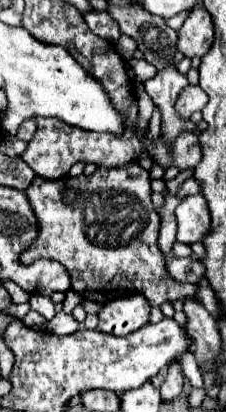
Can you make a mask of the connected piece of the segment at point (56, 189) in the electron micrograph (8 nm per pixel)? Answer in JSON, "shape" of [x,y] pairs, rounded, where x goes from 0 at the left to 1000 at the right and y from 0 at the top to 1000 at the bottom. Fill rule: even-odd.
{"shape":[[[571,393],[535,408],[429,408],[412,427],[288,427],[270,437],[199,437],[155,432],[146,447],[111,461],[146,515],[164,519],[173,563],[146,592],[102,617],[102,631],[164,631],[217,626],[279,641],[314,670],[314,704],[341,709],[358,723],[473,738],[509,723],[553,714],[633,714],[668,743],[712,743],[757,728],[792,728],[810,718],[854,718],[863,694],[823,684],[801,694],[739,670],[730,631],[712,607],[695,602],[695,558],[704,558],[704,524],[668,495],[668,427],[615,393]]]}

